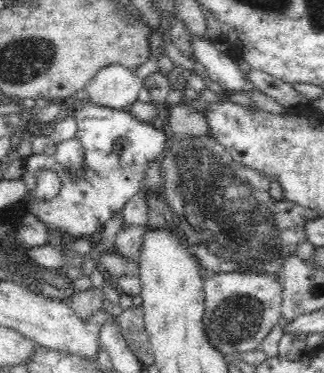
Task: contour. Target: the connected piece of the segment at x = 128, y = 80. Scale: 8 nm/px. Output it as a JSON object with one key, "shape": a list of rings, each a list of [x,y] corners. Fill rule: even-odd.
{"shape":[[[111,64],[90,79],[85,91],[91,103],[123,110],[137,100],[141,87],[141,79],[134,71],[121,64]]]}

